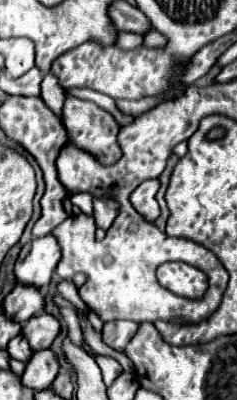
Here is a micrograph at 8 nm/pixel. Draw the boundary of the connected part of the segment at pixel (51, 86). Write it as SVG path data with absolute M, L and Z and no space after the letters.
M47 73L43 83L41 83L41 99L57 117L62 118L65 89L57 83L57 79L51 73Z

